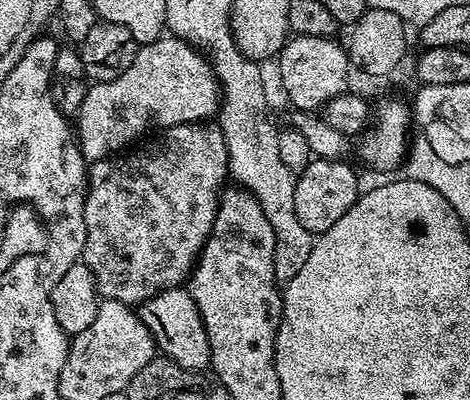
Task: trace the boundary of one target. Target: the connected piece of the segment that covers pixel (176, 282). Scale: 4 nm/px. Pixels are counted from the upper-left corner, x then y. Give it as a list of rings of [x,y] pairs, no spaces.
[[[207,121],[182,123],[179,126],[166,127],[156,135],[150,136],[143,142],[140,142],[129,152],[116,153],[112,155],[110,159],[98,159],[96,163],[90,164],[87,194],[83,201],[87,236],[85,237],[85,245],[83,246],[81,259],[93,273],[95,287],[99,290],[99,294],[103,299],[121,301],[128,305],[138,305],[165,289],[177,287],[188,282],[191,268],[194,267],[195,260],[198,259],[200,253],[202,253],[205,241],[213,229],[213,221],[217,217],[217,209],[219,208],[221,188],[226,184],[229,175],[227,167],[228,146],[225,145],[223,131],[220,130],[216,124]]]

